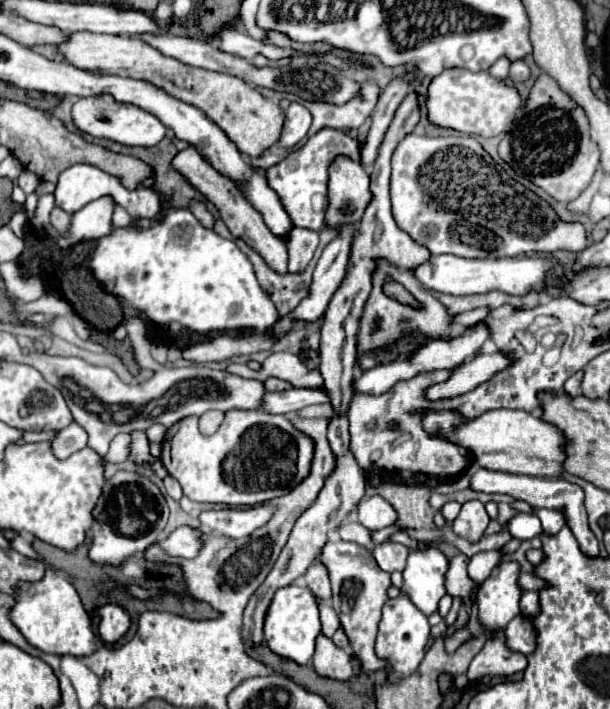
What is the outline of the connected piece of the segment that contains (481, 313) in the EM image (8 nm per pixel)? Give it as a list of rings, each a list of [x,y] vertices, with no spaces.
[[[480,307],[480,309],[474,309],[474,311],[458,313],[458,315],[454,315],[452,325],[460,325],[460,327],[472,327],[472,325],[476,325],[476,323],[484,321],[488,313],[490,313],[490,309],[488,309],[488,307]]]

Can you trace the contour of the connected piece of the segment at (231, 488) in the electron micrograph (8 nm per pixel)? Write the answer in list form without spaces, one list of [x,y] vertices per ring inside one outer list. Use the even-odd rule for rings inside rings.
[[[228,411],[220,429],[208,437],[198,431],[198,417],[186,417],[172,425],[162,443],[162,463],[168,473],[180,483],[184,495],[192,501],[260,505],[292,491],[308,475],[312,451],[312,441],[296,431],[284,415],[272,415],[264,411]]]

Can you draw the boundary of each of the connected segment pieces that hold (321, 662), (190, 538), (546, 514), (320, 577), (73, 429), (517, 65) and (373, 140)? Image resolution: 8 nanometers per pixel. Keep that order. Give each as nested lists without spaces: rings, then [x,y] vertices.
[[[320,635],[316,639],[314,669],[322,677],[340,679],[340,681],[348,681],[353,676],[353,667],[348,651],[340,649],[324,635]]]
[[[178,527],[164,541],[160,541],[160,545],[170,555],[192,559],[192,557],[196,557],[196,553],[200,553],[200,545],[204,545],[204,539],[202,539],[202,531],[200,529]]]
[[[543,509],[541,513],[536,513],[542,521],[542,533],[548,533],[548,537],[552,537],[552,533],[558,533],[566,521],[564,515],[560,511],[550,511],[550,509]]]
[[[320,561],[314,563],[314,565],[308,569],[308,573],[304,575],[304,583],[312,589],[312,593],[314,593],[318,599],[322,599],[322,601],[330,599],[332,593],[330,593],[328,569],[326,569],[326,565],[320,565]]]
[[[72,423],[72,425],[68,425],[66,429],[58,431],[56,439],[52,441],[52,451],[54,451],[54,455],[56,455],[58,459],[66,459],[66,457],[70,457],[72,453],[84,449],[84,447],[86,447],[86,441],[88,441],[86,431],[84,431],[80,425]]]
[[[514,61],[514,63],[510,65],[510,79],[512,79],[514,83],[526,81],[528,75],[530,75],[530,71],[528,71],[528,65],[526,65],[524,61]]]
[[[412,69],[404,79],[392,81],[384,89],[384,93],[380,95],[380,101],[376,105],[376,113],[372,113],[372,127],[370,127],[368,139],[366,139],[366,143],[362,145],[362,151],[360,151],[362,153],[362,165],[372,163],[376,159],[378,147],[380,147],[380,143],[384,139],[384,133],[386,133],[386,129],[388,129],[388,125],[390,125],[390,121],[392,121],[392,117],[394,117],[400,101],[408,93],[412,77],[416,77],[416,75],[418,75],[418,71]]]

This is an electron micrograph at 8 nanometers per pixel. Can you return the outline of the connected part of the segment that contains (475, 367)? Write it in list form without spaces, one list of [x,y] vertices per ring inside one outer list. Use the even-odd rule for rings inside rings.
[[[478,353],[472,359],[464,361],[460,365],[460,369],[456,369],[456,373],[452,373],[452,377],[448,377],[448,381],[428,387],[428,393],[424,393],[424,397],[428,397],[428,401],[458,397],[460,393],[468,393],[468,391],[476,389],[476,385],[480,385],[480,381],[488,381],[488,377],[492,377],[492,373],[500,373],[500,369],[504,369],[504,365],[508,365],[506,353],[492,353],[492,355]]]

